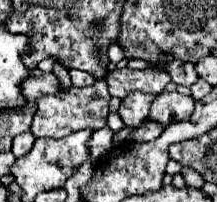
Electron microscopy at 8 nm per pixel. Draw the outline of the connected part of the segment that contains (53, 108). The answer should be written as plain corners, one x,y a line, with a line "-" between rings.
95,81
89,87
69,87
63,89
63,85
59,85
59,93
57,95
45,95
37,99
36,112
33,116
33,125
31,125
31,133
35,137
67,137
69,133
77,131
77,129
101,129
107,125
107,115
109,115
109,91
107,91
107,83

